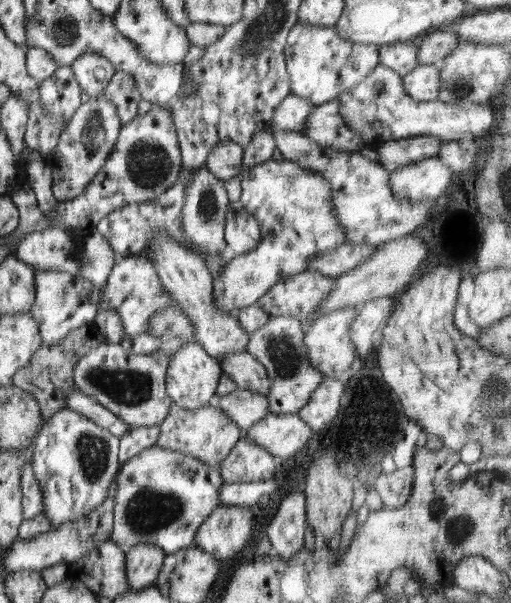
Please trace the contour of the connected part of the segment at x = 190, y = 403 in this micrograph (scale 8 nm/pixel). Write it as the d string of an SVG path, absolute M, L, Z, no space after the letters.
M185 343L170 356L166 373L166 393L172 403L191 411L209 405L216 399L217 386L222 374L222 367L217 358L211 357L197 343Z

